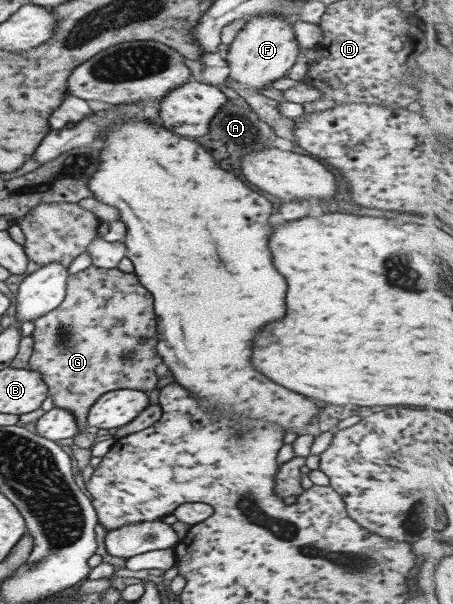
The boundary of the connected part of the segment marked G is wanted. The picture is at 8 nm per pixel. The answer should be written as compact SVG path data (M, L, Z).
M90 265L82 271L69 274L62 302L34 319L31 333L33 345L27 368L39 372L54 407L70 411L81 430L86 425L92 403L105 392L123 388L148 392L155 387L154 368L161 360L154 352L154 324L152 298L133 273L124 273L116 268L98 269Z

